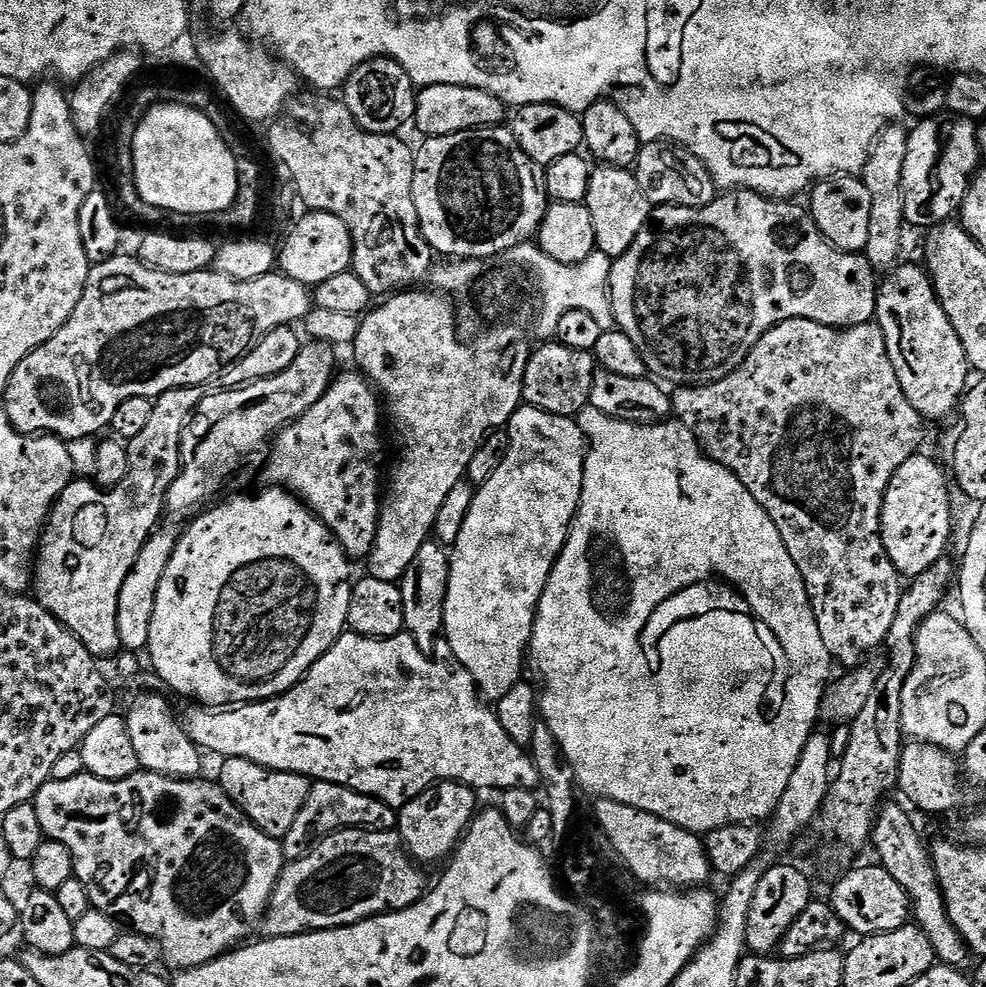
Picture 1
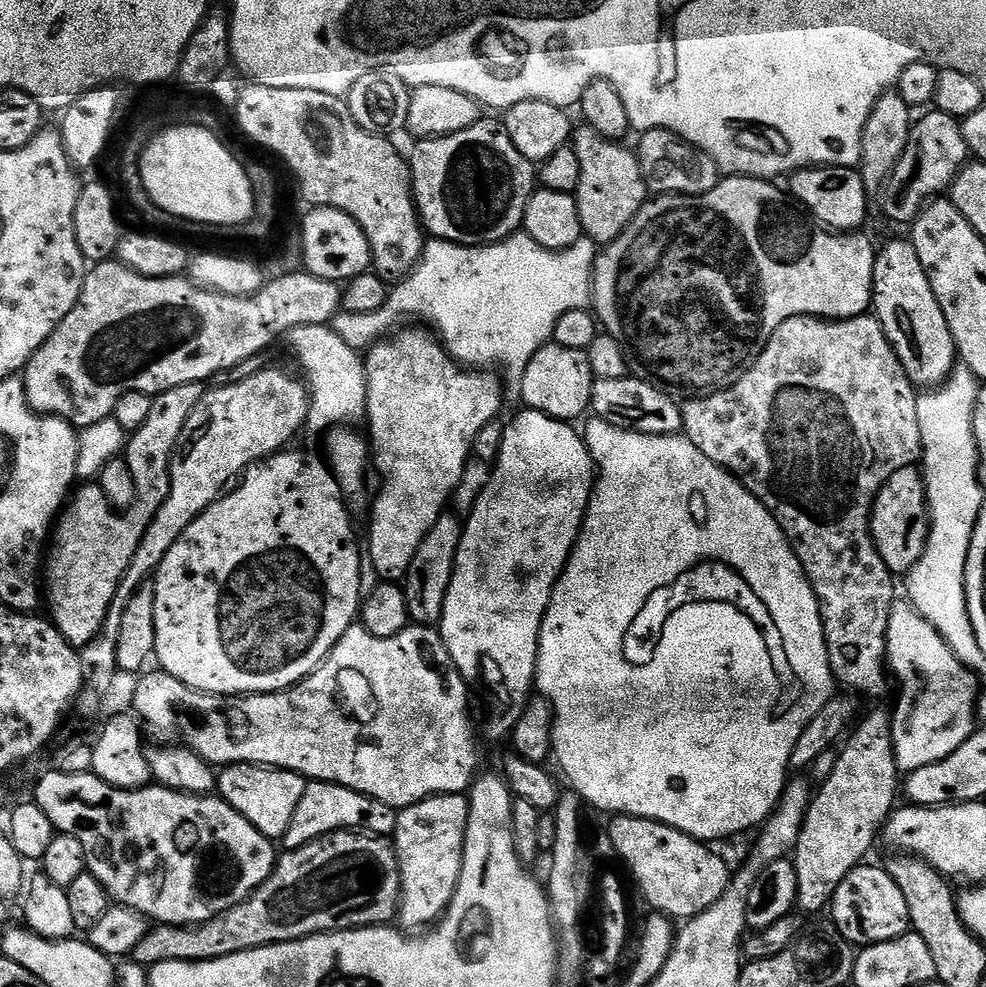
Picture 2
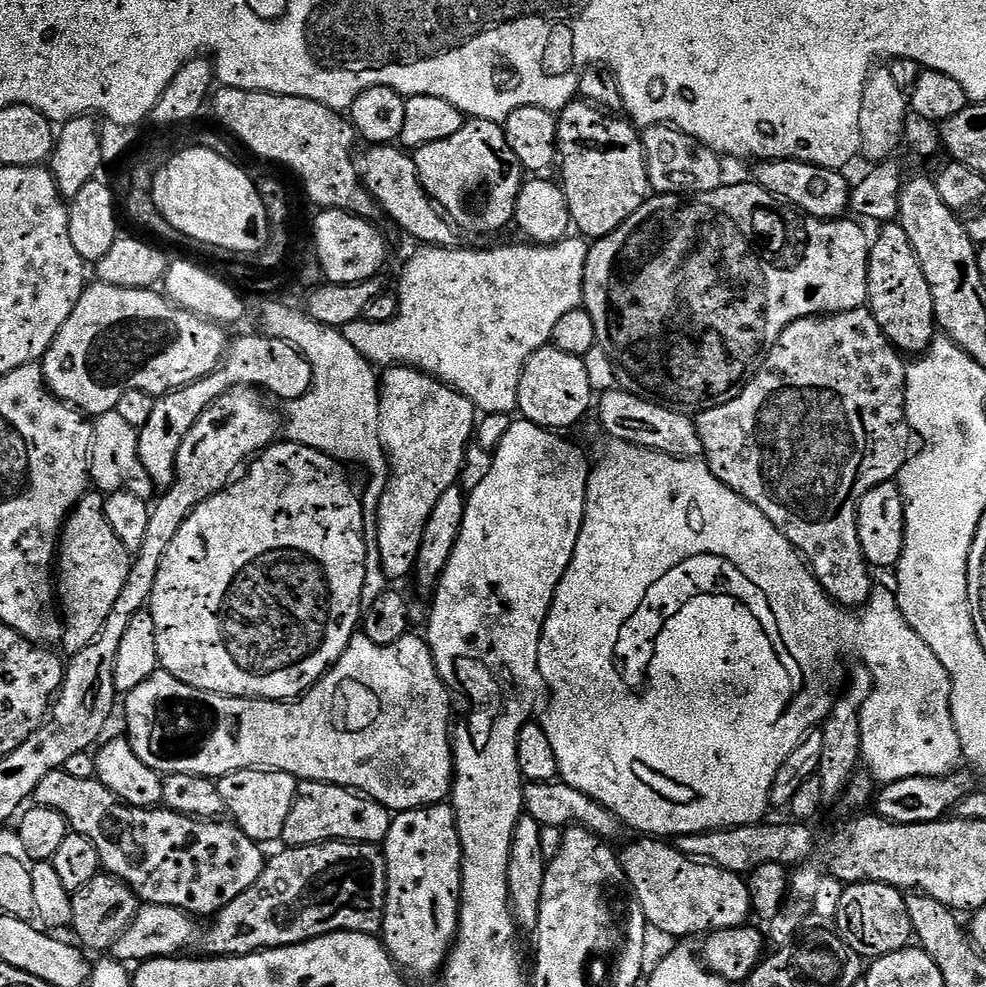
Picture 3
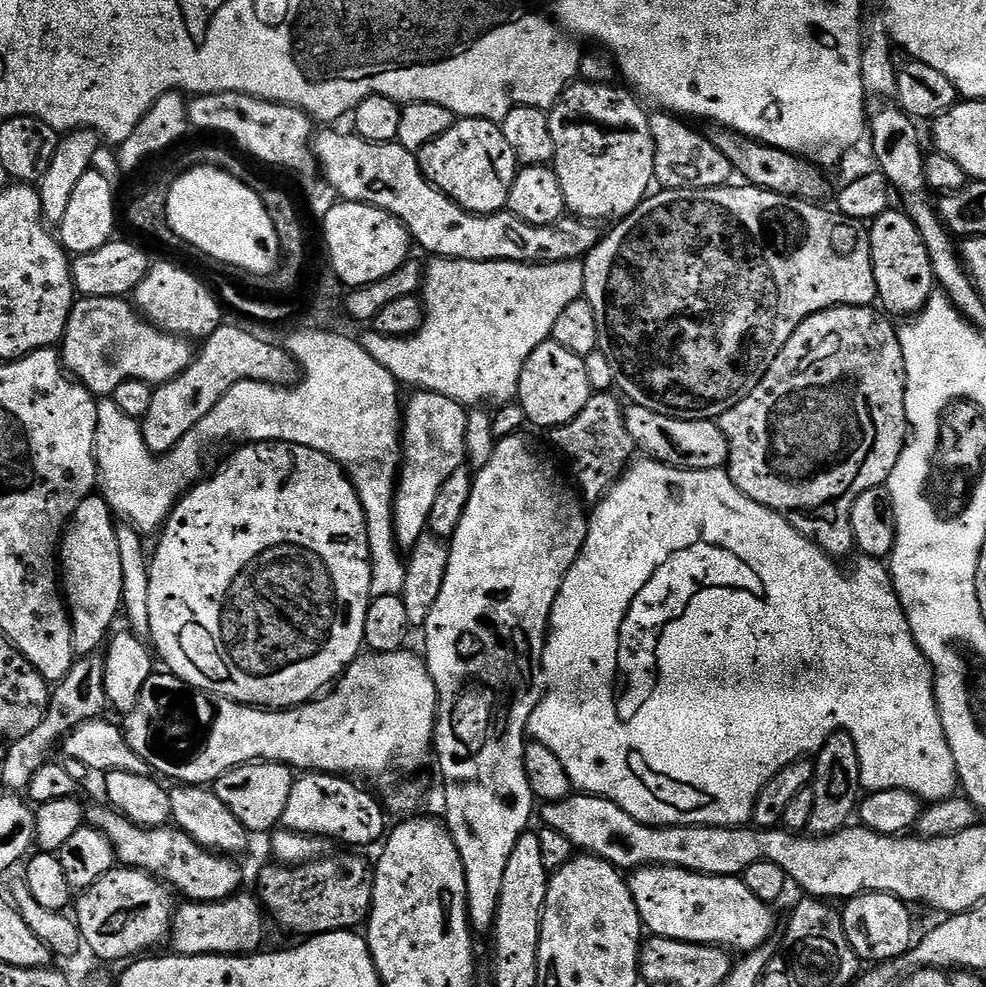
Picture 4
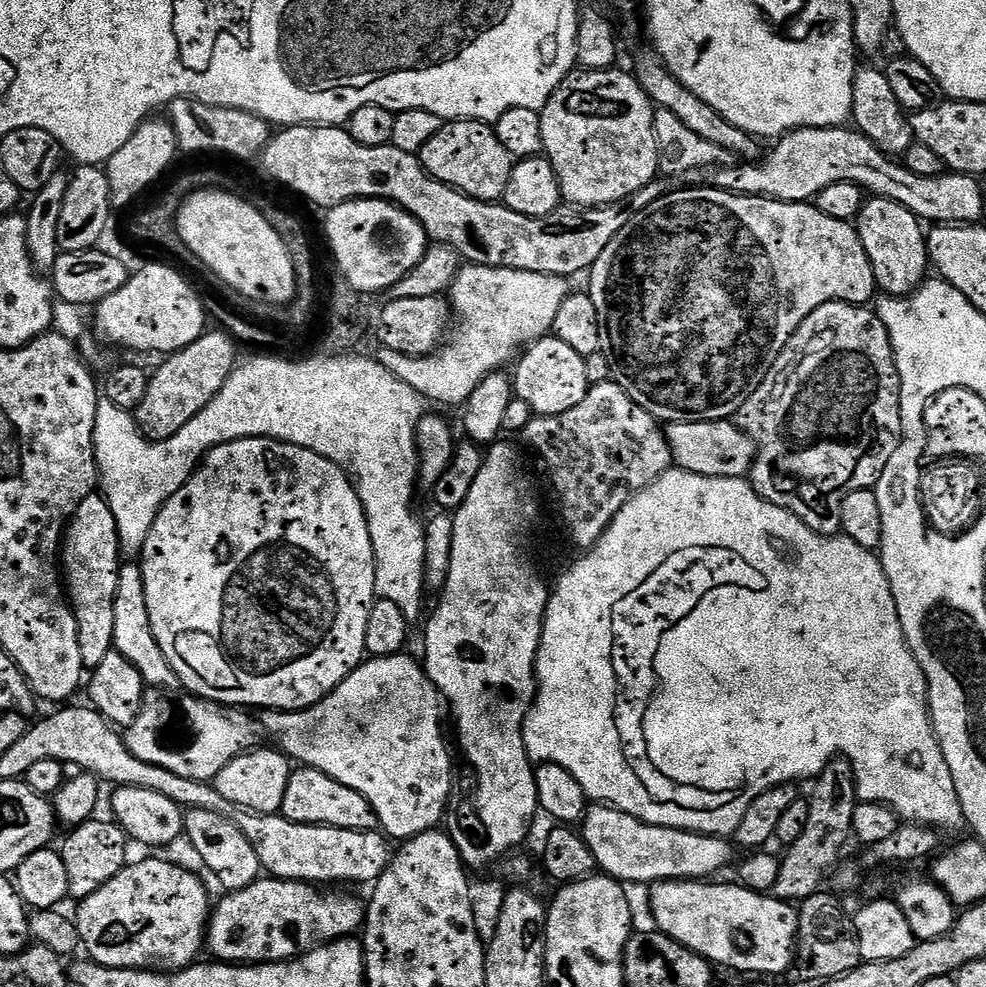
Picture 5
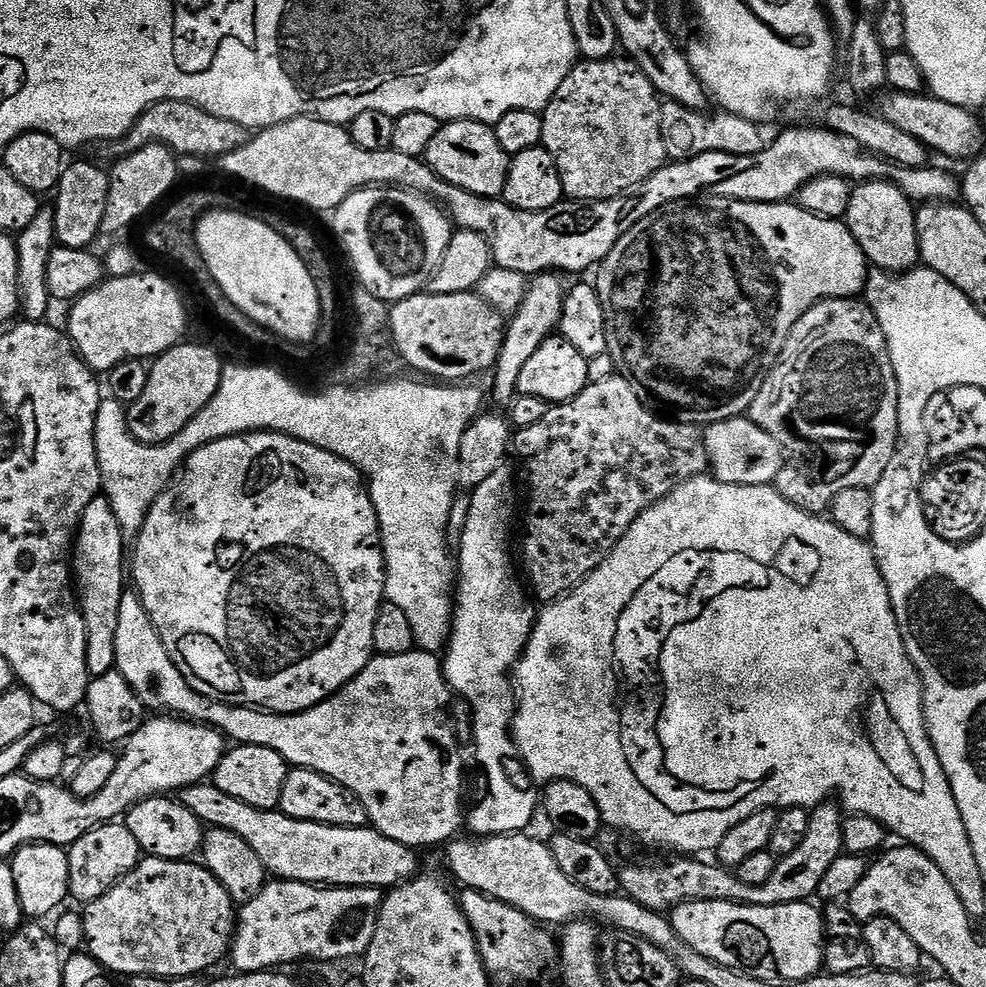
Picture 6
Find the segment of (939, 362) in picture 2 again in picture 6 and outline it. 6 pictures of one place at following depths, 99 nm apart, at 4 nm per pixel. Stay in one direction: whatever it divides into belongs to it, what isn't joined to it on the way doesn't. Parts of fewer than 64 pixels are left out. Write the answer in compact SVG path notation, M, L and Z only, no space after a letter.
M865 180L852 189L846 223L852 237L873 269L889 274L911 272L921 263L916 233L916 213L911 200L890 180Z

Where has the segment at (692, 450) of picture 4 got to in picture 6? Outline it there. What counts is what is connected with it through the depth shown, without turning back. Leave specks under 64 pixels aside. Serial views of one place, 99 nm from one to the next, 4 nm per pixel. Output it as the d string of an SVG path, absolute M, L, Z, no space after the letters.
M735 416L707 425L702 435L711 475L727 484L771 485L786 459L786 453L780 443L770 434L766 434L766 430L759 428L753 420L744 416Z

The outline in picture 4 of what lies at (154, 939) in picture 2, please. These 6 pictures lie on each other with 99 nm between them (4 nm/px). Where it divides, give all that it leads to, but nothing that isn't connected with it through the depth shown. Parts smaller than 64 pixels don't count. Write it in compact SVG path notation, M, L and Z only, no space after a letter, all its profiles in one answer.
M328 854L309 864L291 866L272 862L260 872L258 899L267 915L273 921L276 919L286 931L300 936L296 938L311 938L324 932L359 929L372 913L373 881L373 865L360 856Z

